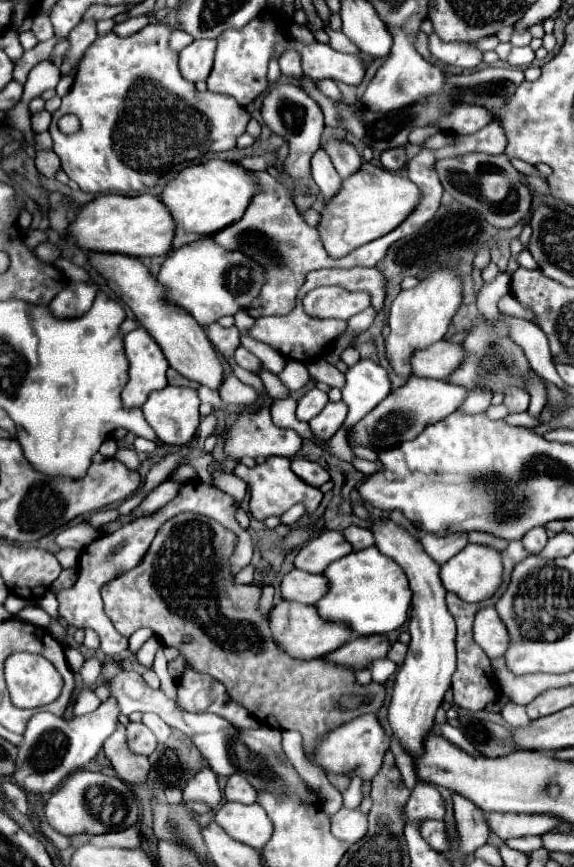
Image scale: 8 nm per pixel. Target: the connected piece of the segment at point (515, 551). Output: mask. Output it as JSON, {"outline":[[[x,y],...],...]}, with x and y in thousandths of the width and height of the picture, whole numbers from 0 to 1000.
{"outline":[[[890,624],[887,631],[876,636],[876,649],[883,652],[883,668],[890,668],[894,654],[908,649],[915,642],[922,642],[922,638],[908,631],[908,624]]]}

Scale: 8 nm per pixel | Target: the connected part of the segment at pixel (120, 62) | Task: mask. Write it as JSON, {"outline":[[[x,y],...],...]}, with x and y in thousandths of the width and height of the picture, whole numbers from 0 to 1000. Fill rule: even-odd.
{"outline":[[[256,29],[253,33],[246,33],[242,38],[228,40],[228,43],[204,43],[197,38],[186,38],[183,43],[169,45],[152,59],[148,59],[148,66],[138,75],[138,82],[131,87],[131,96],[124,100],[124,105],[110,112],[110,119],[106,123],[92,130],[92,140],[89,140],[89,146],[85,146],[85,153],[92,158],[92,174],[99,176],[99,181],[106,183],[106,195],[120,202],[120,206],[127,206],[141,220],[152,220],[152,223],[225,223],[225,220],[253,220],[253,218],[263,218],[270,216],[274,206],[287,200],[287,193],[298,193],[298,190],[308,190],[308,188],[319,188],[319,186],[336,186],[343,181],[350,181],[354,176],[361,174],[399,174],[409,170],[409,163],[413,158],[427,151],[437,133],[430,128],[430,135],[427,135],[427,123],[420,123],[406,112],[399,110],[382,110],[382,107],[347,107],[340,103],[336,96],[329,96],[326,91],[315,89],[312,84],[312,77],[308,77],[308,61],[301,61],[294,54],[291,54],[291,47],[294,47],[294,40],[298,40],[298,33],[287,31],[287,29]],[[113,130],[127,130],[138,135],[141,140],[141,151],[134,151],[131,156],[110,156],[99,146],[99,140],[113,133]]]}

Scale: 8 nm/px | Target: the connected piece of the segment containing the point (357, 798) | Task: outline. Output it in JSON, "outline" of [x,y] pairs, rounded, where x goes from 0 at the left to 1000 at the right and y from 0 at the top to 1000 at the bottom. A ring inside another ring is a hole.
{"outline":[[[615,896],[615,899],[611,899],[611,905],[608,905],[605,912],[598,915],[598,931],[605,931],[605,933],[625,931],[625,926],[629,926],[629,922],[632,922],[629,908],[632,908],[632,901],[622,899],[622,896]]]}

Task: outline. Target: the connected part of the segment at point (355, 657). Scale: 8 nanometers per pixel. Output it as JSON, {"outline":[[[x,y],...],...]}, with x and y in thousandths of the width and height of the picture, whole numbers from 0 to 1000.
{"outline":[[[622,732],[587,751],[573,753],[566,760],[587,767],[608,767],[615,772],[636,772],[653,760],[664,760],[678,751],[678,735],[674,732]]]}

